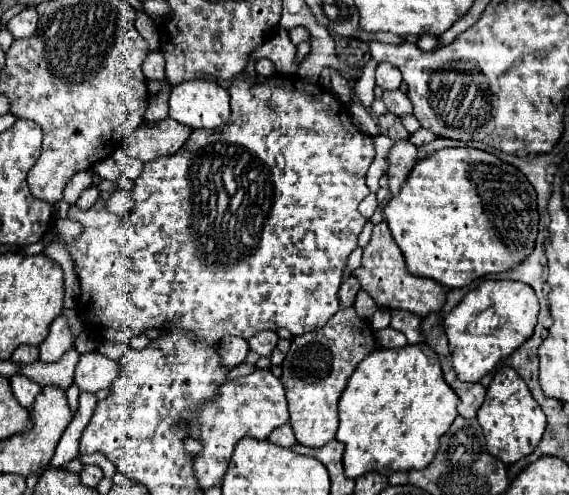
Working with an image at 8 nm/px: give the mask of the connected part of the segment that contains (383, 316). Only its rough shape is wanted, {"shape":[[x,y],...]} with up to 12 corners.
{"shape":[[378,308],[372,316],[372,328],[390,324],[390,310]]}

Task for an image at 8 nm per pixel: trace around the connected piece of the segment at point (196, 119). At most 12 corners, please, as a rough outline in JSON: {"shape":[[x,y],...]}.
{"shape":[[188,80],[170,92],[170,118],[218,128],[230,118],[230,94]]}

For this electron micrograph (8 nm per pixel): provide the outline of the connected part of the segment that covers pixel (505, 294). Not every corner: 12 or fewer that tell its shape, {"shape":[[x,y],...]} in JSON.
{"shape":[[482,280],[444,318],[456,376],[478,382],[534,332],[538,298]]}

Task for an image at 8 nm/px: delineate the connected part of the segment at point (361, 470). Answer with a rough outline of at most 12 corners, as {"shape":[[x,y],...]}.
{"shape":[[424,342],[338,402],[346,476],[426,468],[460,400]]}

